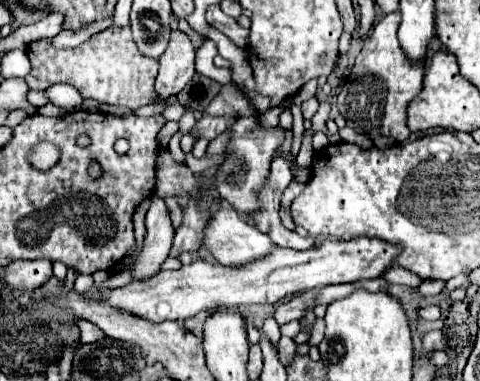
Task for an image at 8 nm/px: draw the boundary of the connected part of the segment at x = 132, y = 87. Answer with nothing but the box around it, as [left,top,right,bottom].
[26,26,158,110]

